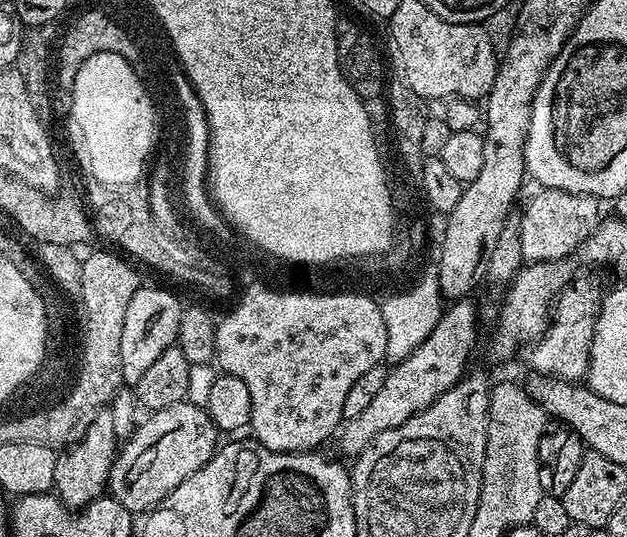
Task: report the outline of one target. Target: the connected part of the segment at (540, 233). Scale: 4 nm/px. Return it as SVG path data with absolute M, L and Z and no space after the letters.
M539 188L536 196L523 208L523 216L518 217L519 241L524 261L532 264L565 260L578 253L585 238L593 234L598 226L601 213L600 201L589 194L569 194L565 190Z

